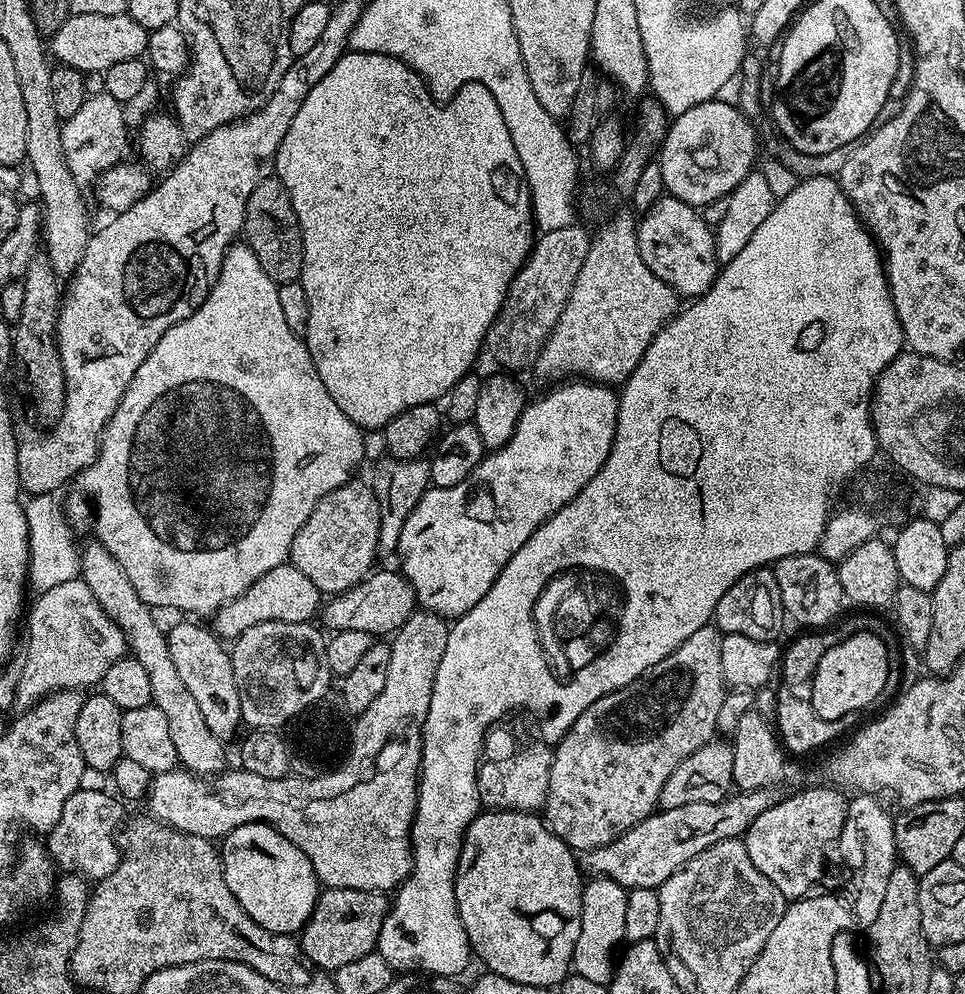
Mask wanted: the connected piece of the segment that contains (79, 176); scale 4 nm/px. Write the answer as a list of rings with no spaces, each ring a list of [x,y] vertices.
[[[105,91],[97,96],[88,97],[69,120],[61,123],[60,137],[66,166],[77,185],[95,185],[98,177],[106,170],[110,170],[110,166],[119,164],[125,159],[124,151],[128,148],[128,132],[130,132],[130,125],[124,117],[124,105],[110,98],[110,94]]]

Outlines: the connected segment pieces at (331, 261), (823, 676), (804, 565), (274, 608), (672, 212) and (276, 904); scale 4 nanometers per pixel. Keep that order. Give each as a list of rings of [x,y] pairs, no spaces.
[[[349,50],[334,70],[306,94],[302,110],[298,110],[294,122],[290,122],[290,130],[286,130],[286,138],[282,138],[282,146],[276,155],[275,175],[280,177],[290,194],[302,230],[304,265],[298,282],[306,290],[306,302],[310,302],[306,343],[314,370],[318,370],[318,378],[322,378],[326,390],[330,390],[330,398],[338,402],[338,410],[361,430],[383,429],[398,414],[410,410],[410,406],[439,401],[458,378],[473,371],[472,363],[484,348],[486,334],[504,305],[512,279],[528,259],[534,243],[532,195],[523,174],[522,162],[518,162],[518,150],[514,150],[502,110],[498,110],[498,102],[494,102],[490,90],[481,84],[467,84],[443,104],[432,97],[424,79],[404,61],[377,52]]]
[[[859,632],[846,638],[846,642],[838,642],[838,646],[830,646],[830,650],[822,654],[822,662],[818,662],[818,670],[814,674],[810,703],[818,718],[833,720],[851,712],[863,713],[864,708],[870,707],[879,696],[883,697],[888,651],[884,640],[873,632]]]
[[[816,552],[782,558],[776,561],[774,571],[778,582],[778,594],[782,598],[785,613],[791,619],[793,616],[798,623],[805,624],[803,626],[805,629],[819,630],[831,625],[845,611],[844,591],[836,568]]]
[[[285,562],[274,566],[254,586],[250,586],[238,598],[227,600],[214,614],[214,631],[217,636],[225,641],[235,641],[250,626],[258,626],[258,622],[294,622],[295,624],[307,624],[313,619],[312,615],[319,613],[322,608],[322,594],[302,570],[298,570],[291,562]]]
[[[665,194],[660,197],[660,201],[651,210],[639,217],[636,233],[642,262],[646,262],[646,266],[650,266],[650,270],[654,270],[654,274],[658,274],[658,278],[662,278],[662,282],[670,285],[676,291],[677,296],[695,298],[712,288],[718,271],[716,238],[713,229],[704,221],[703,215],[692,205]]]
[[[247,824],[223,837],[219,853],[230,894],[238,898],[242,910],[246,910],[258,926],[287,936],[303,929],[316,905],[318,881],[310,858],[306,858],[290,838],[278,834],[278,830],[268,824]]]

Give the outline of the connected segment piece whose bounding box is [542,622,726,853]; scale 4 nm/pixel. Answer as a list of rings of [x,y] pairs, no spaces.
[[[709,622],[706,626],[702,626],[702,630],[694,630],[694,634],[690,634],[690,638],[686,638],[686,642],[682,642],[682,646],[678,646],[678,650],[674,650],[666,658],[662,658],[662,662],[650,666],[650,670],[643,672],[634,682],[622,686],[622,690],[614,690],[610,694],[598,698],[598,702],[594,702],[594,706],[586,706],[586,710],[582,710],[582,714],[578,714],[574,726],[570,726],[568,733],[554,745],[550,762],[550,786],[542,809],[542,819],[548,829],[558,838],[562,838],[562,842],[566,842],[568,847],[577,853],[589,852],[598,846],[606,846],[610,842],[614,842],[614,838],[618,838],[626,830],[630,830],[635,824],[652,815],[657,811],[662,786],[666,786],[666,778],[670,778],[670,774],[674,774],[676,767],[686,758],[690,758],[690,754],[694,754],[694,750],[709,743],[717,735],[718,710],[722,710],[725,695],[726,685],[722,674],[722,633],[715,623]]]

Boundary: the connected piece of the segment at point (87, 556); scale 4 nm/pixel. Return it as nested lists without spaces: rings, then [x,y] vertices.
[[[98,543],[85,544],[88,545],[79,553],[82,578],[86,586],[90,586],[90,592],[98,598],[102,610],[106,610],[108,617],[124,631],[131,659],[142,662],[142,670],[150,674],[152,703],[158,710],[162,710],[162,714],[166,714],[166,722],[170,726],[170,742],[174,742],[177,761],[197,776],[215,776],[225,771],[225,741],[219,740],[202,719],[198,701],[191,696],[186,682],[182,682],[178,666],[174,666],[165,629],[160,629],[152,617],[155,616],[153,609],[142,602],[142,598],[138,598],[138,592],[134,590],[134,586],[130,586],[130,578],[126,578],[126,572],[122,570],[122,566],[118,566],[114,554],[110,554]]]

